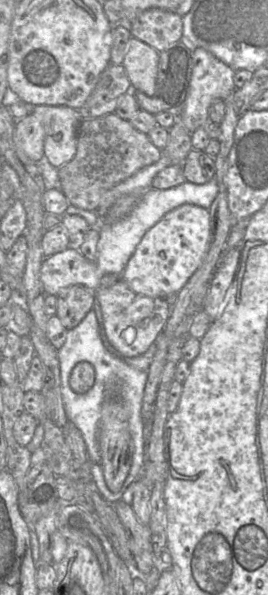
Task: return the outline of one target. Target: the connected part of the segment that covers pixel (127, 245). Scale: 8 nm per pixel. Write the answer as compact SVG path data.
M214 177L205 184L194 184L188 181L170 189L149 188L142 196L139 203L125 218L114 223L101 223L99 228L100 238L97 244L97 268L100 278L106 273L121 275L146 232L158 223L165 214L183 205L193 204L210 209L219 192L217 180Z

